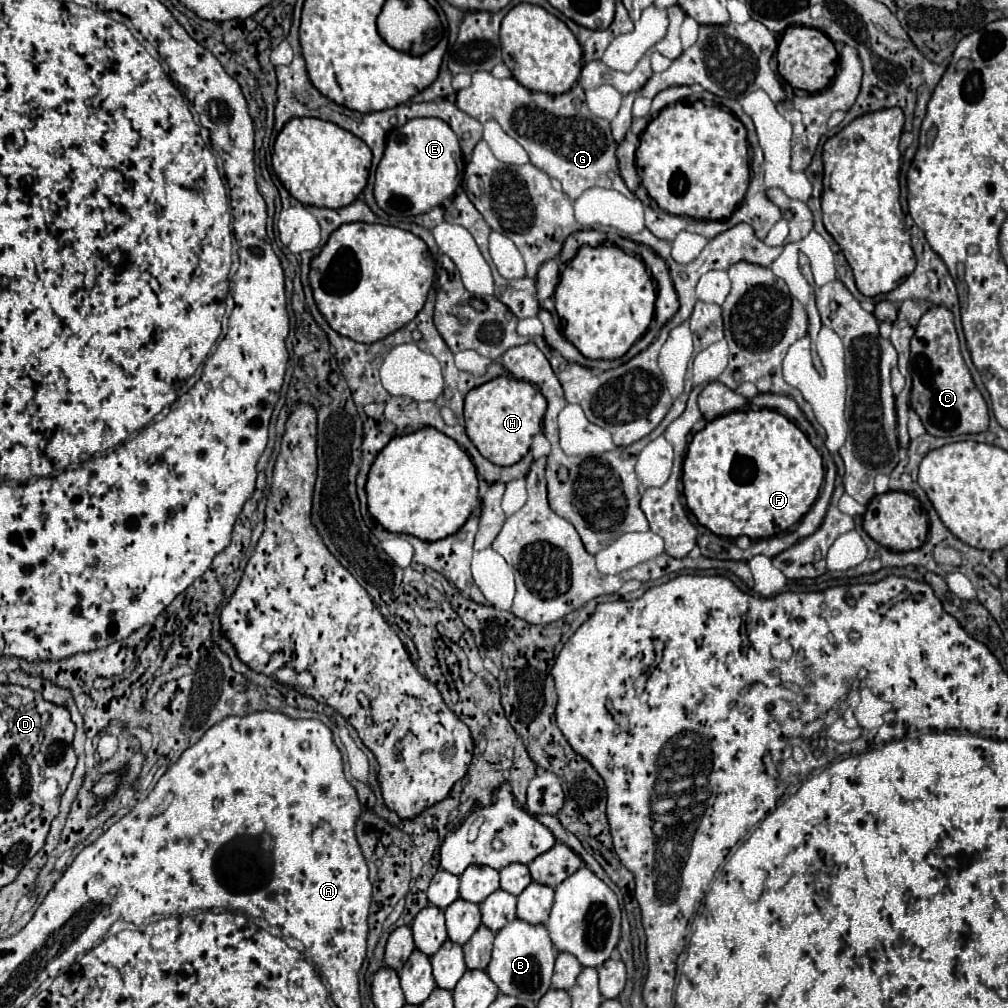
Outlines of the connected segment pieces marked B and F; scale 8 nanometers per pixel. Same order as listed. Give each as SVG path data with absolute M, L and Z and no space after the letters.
M514 919L496 933L492 961L488 963L486 973L498 985L500 993L540 1001L542 995L550 989L550 977L556 955L558 949L552 945L548 929L544 925L532 925L528 921Z
M772 409L732 411L708 421L688 445L682 471L684 497L692 515L712 533L732 539L740 535L764 539L786 531L808 513L824 479L822 457L812 447L808 437L790 419Z

